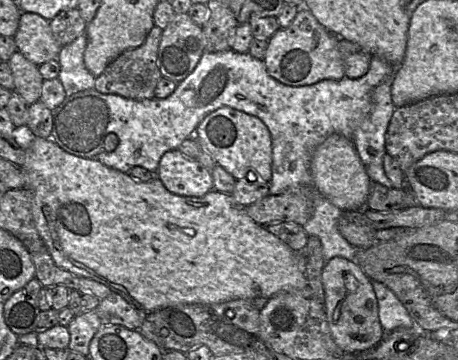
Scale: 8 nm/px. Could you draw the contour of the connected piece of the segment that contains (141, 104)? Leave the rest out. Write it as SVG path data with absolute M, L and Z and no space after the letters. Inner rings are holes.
M86 33L61 48L58 55L61 81L66 98L52 110L53 127L51 139L64 151L87 159L97 159L102 164L129 173L132 168L141 166L156 174L162 156L176 150L182 142L194 137L197 127L211 112L228 106L245 112L262 120L268 127L272 138L272 178L269 183L270 195L279 195L289 188L308 191L312 200L314 213L303 225L308 236L318 237L322 245L325 261L340 256L355 263L357 249L341 235L338 220L342 210L332 204L314 186L310 171L311 160L316 148L330 135L341 134L352 140L353 131L368 115L372 108L372 92L376 86L385 81L395 71L395 67L381 58L372 57L368 72L358 78L344 77L340 80L322 80L312 85L289 86L270 76L263 60L247 53L233 50L223 52L204 52L195 70L180 82L175 91L165 99L135 100L115 94L102 94L94 89L96 78L84 63L84 53L88 43ZM115 133L119 138L118 147L112 152L105 152L104 143L108 134Z

